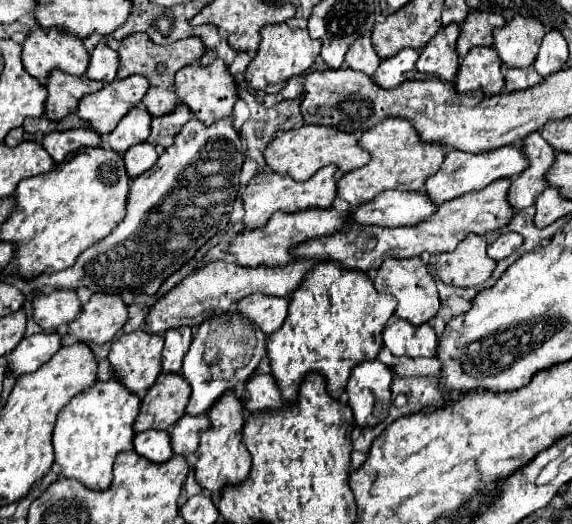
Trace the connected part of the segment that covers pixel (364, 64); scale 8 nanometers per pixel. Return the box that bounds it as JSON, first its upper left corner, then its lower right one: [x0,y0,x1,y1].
[345,36,381,74]

